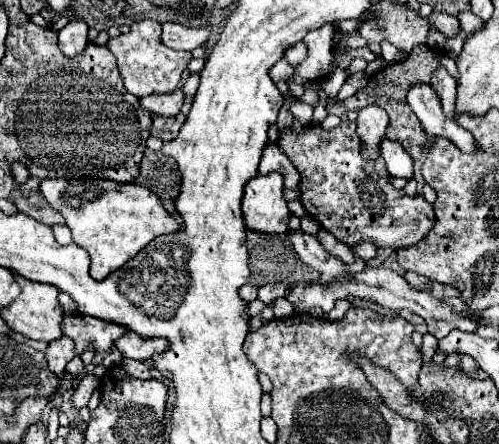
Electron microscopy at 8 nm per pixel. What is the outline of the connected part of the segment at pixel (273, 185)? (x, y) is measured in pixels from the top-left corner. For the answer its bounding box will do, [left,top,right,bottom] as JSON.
[242,175,288,235]

